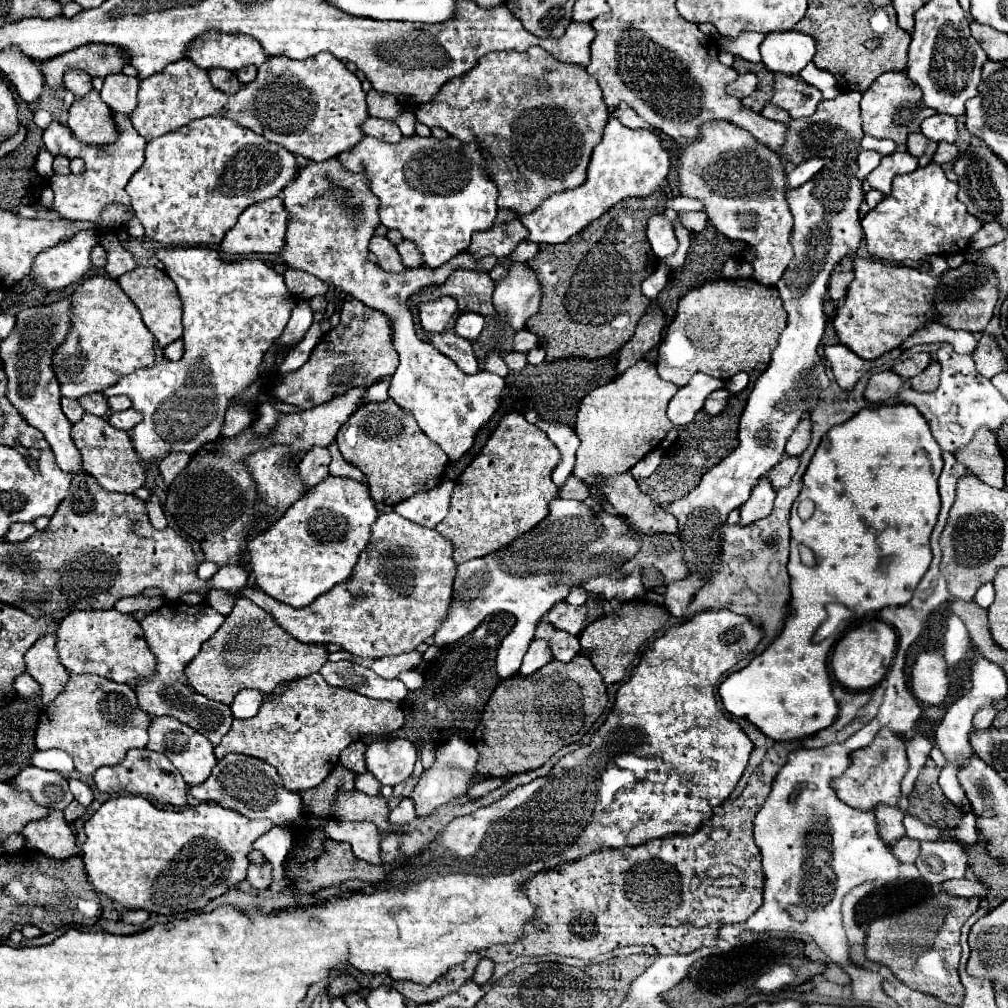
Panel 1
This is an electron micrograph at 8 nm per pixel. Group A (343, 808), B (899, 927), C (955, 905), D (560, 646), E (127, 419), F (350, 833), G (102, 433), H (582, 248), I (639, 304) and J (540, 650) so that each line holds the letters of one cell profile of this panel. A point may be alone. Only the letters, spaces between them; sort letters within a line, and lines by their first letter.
A
B C
D
E
F
G
H I
J

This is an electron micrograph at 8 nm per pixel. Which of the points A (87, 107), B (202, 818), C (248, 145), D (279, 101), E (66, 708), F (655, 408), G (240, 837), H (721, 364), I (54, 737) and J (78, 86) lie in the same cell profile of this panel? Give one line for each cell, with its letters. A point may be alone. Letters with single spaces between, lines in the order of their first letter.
A
B G
C
D
E I
F
H
J

